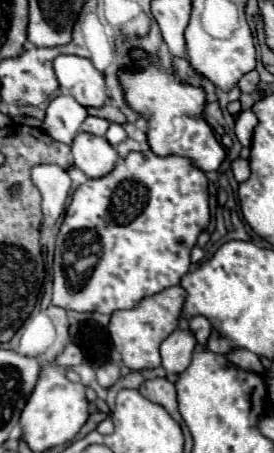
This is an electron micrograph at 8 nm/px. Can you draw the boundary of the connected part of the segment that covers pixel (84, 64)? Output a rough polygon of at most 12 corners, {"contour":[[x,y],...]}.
{"contour":[[59,56],[61,92],[81,106],[107,102],[105,80],[87,58]]}

